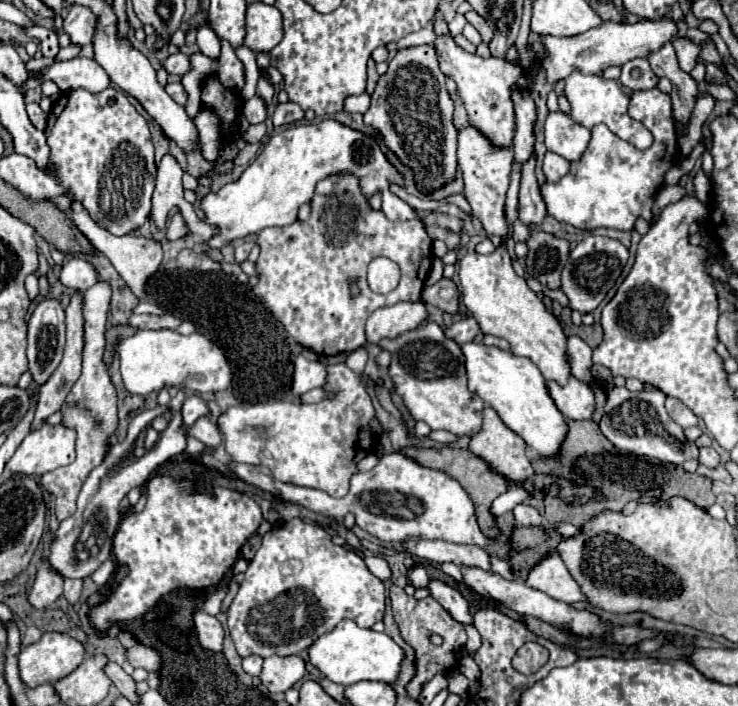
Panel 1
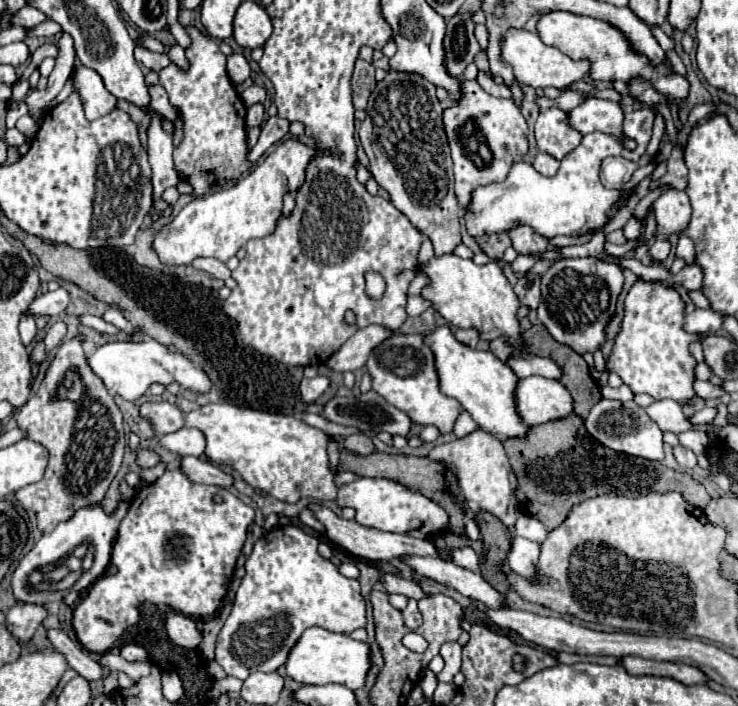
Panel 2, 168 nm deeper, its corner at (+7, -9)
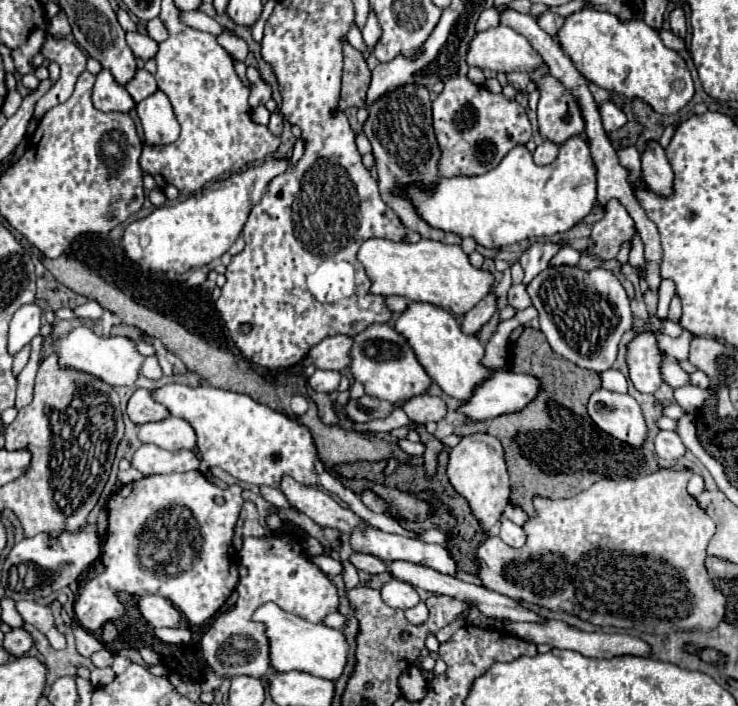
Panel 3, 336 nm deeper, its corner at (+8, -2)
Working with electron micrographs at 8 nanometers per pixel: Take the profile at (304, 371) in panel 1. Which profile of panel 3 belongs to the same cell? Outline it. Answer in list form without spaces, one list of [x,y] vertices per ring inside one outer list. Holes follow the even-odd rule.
[[[318,368],[310,378],[308,378],[308,384],[314,392],[332,392],[338,388],[338,382],[340,382],[340,372],[336,370],[322,370]]]

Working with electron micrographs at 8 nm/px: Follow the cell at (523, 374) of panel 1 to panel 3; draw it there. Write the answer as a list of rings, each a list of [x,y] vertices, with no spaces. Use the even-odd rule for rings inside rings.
[[[410,302],[406,312],[396,320],[394,326],[414,348],[420,364],[428,372],[428,376],[452,398],[460,402],[468,402],[476,388],[486,382],[494,372],[482,364],[484,344],[476,336],[468,336],[460,330],[454,316],[438,306]]]

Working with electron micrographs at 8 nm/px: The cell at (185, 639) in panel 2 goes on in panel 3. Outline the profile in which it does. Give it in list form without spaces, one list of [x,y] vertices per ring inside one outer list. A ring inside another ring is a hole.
[[[142,596],[138,598],[138,608],[142,612],[142,616],[154,626],[154,628],[176,628],[182,622],[180,612],[172,606],[170,600],[162,598],[162,596]]]

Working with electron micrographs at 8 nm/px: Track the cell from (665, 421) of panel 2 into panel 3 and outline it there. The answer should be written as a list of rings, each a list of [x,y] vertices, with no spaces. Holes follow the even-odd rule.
[[[610,368],[600,374],[601,386],[604,389],[618,392],[627,393],[628,383],[626,377],[619,371]]]

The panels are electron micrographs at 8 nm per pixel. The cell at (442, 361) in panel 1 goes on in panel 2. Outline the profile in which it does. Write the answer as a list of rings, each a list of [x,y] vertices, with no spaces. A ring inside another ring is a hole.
[[[393,335],[379,343],[367,359],[371,389],[387,399],[389,405],[405,411],[413,423],[435,425],[441,433],[451,433],[457,415],[463,411],[459,401],[439,391],[439,377],[431,349],[423,343],[423,335]]]

